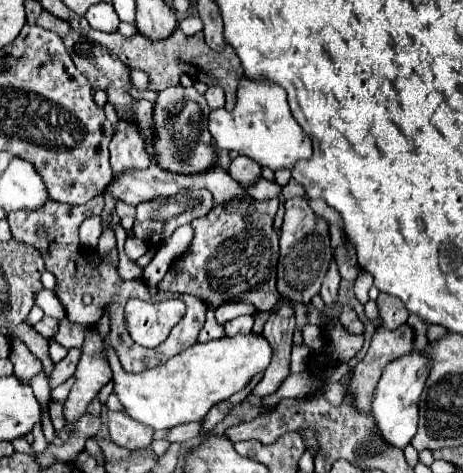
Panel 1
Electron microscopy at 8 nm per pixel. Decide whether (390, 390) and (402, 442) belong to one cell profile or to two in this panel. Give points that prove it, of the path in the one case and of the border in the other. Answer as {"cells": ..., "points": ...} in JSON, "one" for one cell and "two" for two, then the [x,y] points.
{"cells":"one","points":[[397,416]]}

